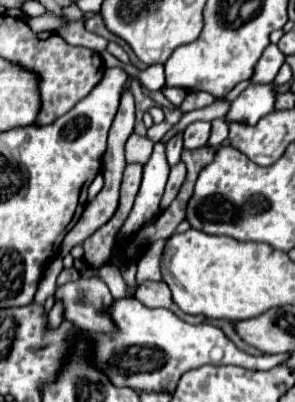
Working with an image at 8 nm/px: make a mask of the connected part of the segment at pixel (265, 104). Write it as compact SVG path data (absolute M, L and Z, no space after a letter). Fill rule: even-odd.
M256 83L240 93L240 97L232 103L226 121L242 121L242 123L258 123L264 115L276 109L276 87L274 83Z

